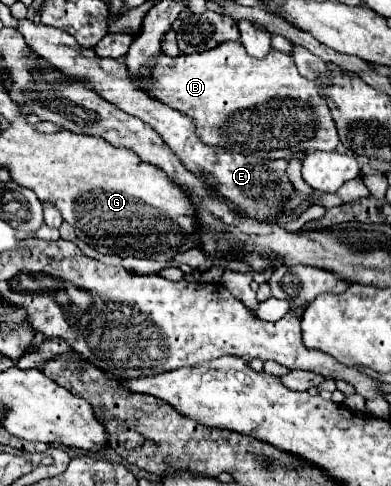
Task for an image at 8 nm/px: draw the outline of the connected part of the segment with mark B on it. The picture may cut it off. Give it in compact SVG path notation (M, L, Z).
M223 42L213 50L197 54L179 54L175 58L159 54L155 66L151 66L151 78L155 78L155 100L187 114L195 122L195 134L207 146L257 156L259 160L291 160L297 152L335 150L339 144L327 102L319 96L319 84L303 78L289 54L271 50L267 58L255 60L243 50L241 42Z

